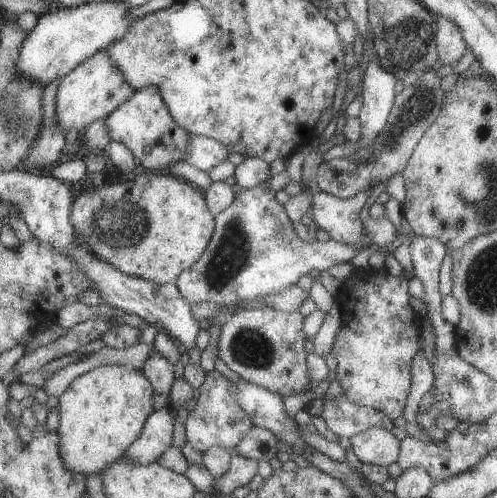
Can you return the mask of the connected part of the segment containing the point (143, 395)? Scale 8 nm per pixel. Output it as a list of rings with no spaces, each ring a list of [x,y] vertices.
[[[101,365],[78,376],[58,397],[60,426],[56,432],[59,437],[59,456],[63,466],[73,474],[84,477],[102,476],[108,466],[122,458],[128,446],[131,446],[132,442],[140,436],[148,416],[153,412],[153,394],[152,386],[142,370],[130,366]]]

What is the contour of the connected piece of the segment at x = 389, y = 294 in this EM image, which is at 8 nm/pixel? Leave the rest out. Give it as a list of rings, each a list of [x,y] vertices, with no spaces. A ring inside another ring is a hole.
[[[378,272],[370,278],[368,274],[352,276],[352,285],[345,282],[336,296],[337,302],[344,306],[344,322],[336,336],[335,347],[331,351],[338,361],[337,379],[344,394],[356,405],[371,407],[386,414],[393,422],[403,416],[411,387],[411,363],[421,347],[418,342],[421,332],[421,319],[409,305],[409,280],[405,277],[393,277],[387,272]]]

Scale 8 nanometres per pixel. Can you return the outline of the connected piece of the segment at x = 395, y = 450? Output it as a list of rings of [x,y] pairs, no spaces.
[[[371,427],[350,439],[362,463],[390,467],[399,458],[401,442],[390,430]]]

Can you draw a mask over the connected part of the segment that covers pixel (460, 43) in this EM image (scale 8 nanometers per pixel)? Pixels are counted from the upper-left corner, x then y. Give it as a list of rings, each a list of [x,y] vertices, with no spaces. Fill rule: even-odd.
[[[435,14],[437,32],[435,42],[439,51],[439,60],[444,65],[458,63],[469,47],[464,41],[461,29],[447,17]]]

